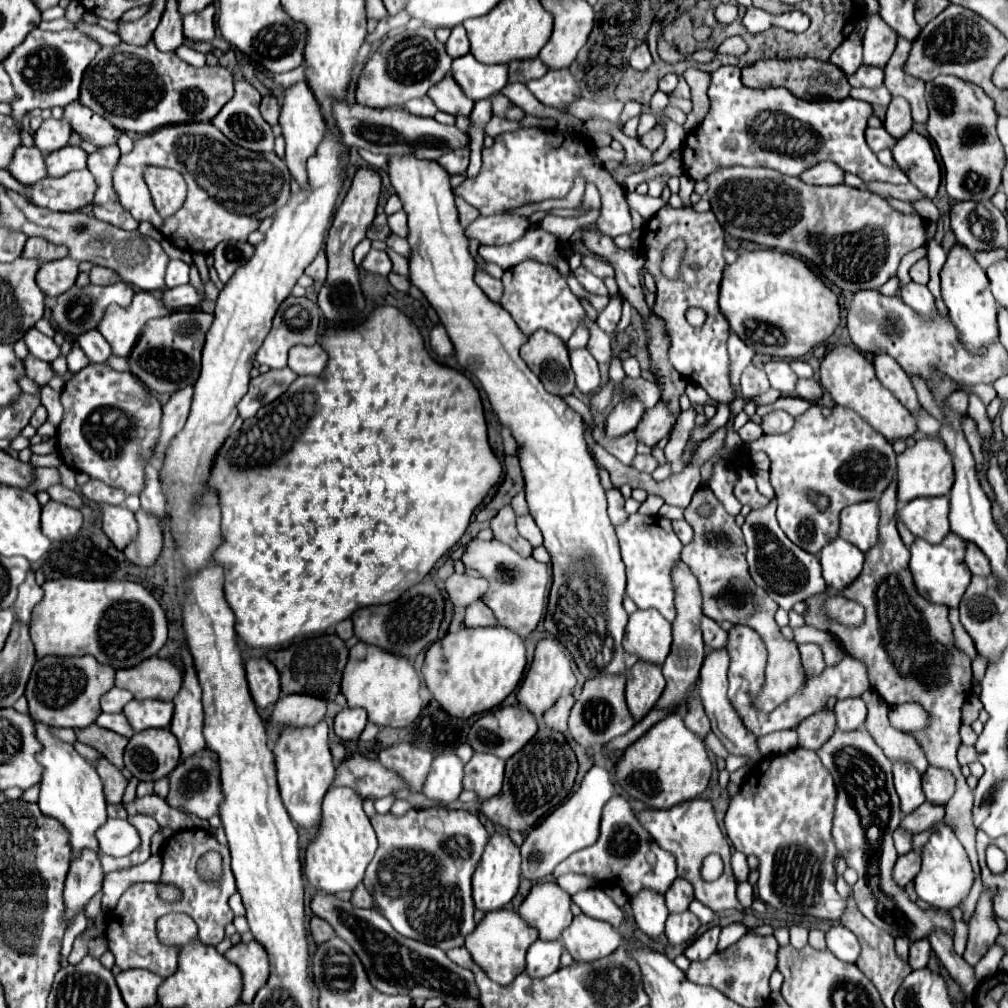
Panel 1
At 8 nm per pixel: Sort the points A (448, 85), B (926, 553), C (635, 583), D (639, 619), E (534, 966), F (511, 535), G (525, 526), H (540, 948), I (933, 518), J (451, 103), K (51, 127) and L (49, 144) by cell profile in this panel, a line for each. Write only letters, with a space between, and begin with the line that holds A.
A J
B
C
D
E H
F
G
I
K L

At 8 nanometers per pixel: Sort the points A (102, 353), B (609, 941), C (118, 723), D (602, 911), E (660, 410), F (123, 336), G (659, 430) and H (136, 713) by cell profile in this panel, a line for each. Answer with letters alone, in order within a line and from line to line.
A
B
C
D
E G
F
H

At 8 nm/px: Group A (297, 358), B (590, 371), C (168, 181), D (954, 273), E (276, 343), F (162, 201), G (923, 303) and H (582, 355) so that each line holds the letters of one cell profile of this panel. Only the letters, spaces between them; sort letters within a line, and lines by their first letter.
A
B H
C F
D
E
G

